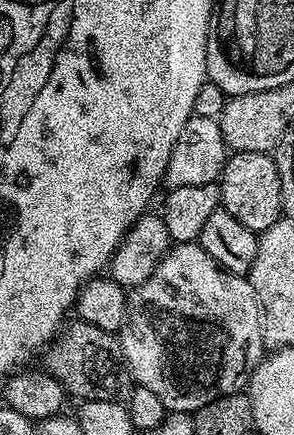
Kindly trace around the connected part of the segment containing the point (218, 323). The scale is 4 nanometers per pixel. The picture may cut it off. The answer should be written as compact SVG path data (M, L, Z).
M178 242L167 251L161 263L155 268L155 272L143 284L132 287L127 294L127 321L120 331L119 341L121 354L125 357L125 365L131 375L132 381L143 388L151 388L159 400L163 400L166 411L192 412L203 408L203 404L211 404L211 400L240 394L248 387L249 376L252 374L261 359L267 353L265 340L265 328L261 316L261 305L255 296L255 288L251 288L248 277L231 274L219 266L216 260L203 249L197 242Z

